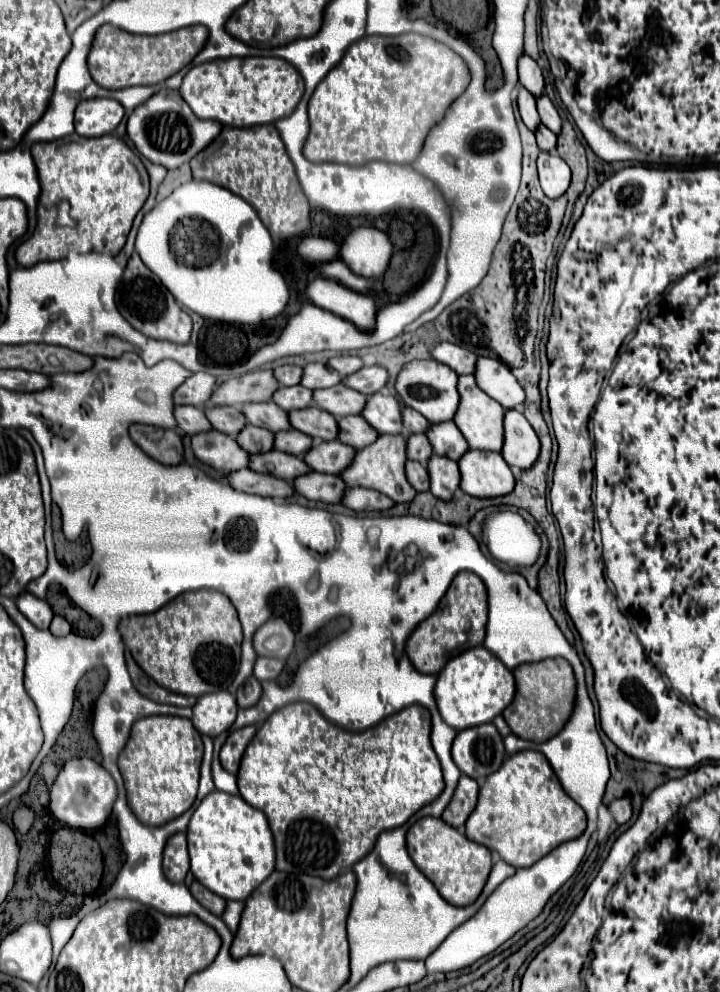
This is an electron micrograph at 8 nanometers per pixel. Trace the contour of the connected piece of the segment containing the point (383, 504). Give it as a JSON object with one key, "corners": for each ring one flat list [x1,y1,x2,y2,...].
{"corners":[[360,487,348,489,342,503,352,511,386,511,386,509,396,505,390,497,382,495,380,491,360,489]]}

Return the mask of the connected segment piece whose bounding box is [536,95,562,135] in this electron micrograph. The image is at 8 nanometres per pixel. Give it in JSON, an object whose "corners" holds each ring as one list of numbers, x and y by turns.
{"corners":[[542,95,542,97,536,99,536,105,538,105,538,113,540,113,542,123,544,123,554,135,560,135,560,131,562,131,562,119,560,119,556,107,552,105,552,101,550,101,546,95]]}

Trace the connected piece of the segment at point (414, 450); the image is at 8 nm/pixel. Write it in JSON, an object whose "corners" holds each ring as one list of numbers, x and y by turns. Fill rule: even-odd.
{"corners":[[420,433,420,435,410,435,408,437,408,459,426,465,430,461,432,453,434,453,434,449,432,449,426,435]]}

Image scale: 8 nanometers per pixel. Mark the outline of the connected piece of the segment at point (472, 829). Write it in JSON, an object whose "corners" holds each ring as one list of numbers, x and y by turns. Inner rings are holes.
{"corners":[[520,751,480,787,478,805,466,821,466,837,498,851,512,867,532,867,564,841,578,839,586,829,586,813,562,789,548,759,538,751]]}

